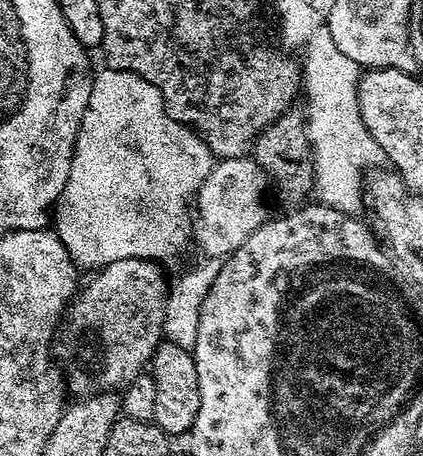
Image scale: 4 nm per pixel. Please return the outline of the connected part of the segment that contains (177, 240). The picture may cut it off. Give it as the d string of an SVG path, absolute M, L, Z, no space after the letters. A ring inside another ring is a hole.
M101 68L98 74L92 75L93 87L91 96L85 99L85 111L83 120L77 128L77 143L73 145L73 152L69 160L69 179L67 184L61 188L61 201L55 206L55 233L57 238L67 248L82 271L96 272L107 262L115 260L127 260L128 258L147 258L150 260L162 260L161 258L173 258L185 245L191 242L191 203L194 201L197 189L201 181L209 175L209 169L215 165L215 159L210 154L207 144L197 132L185 126L181 122L171 120L171 116L165 111L163 96L155 84L143 80L143 76L133 74L129 70L110 70Z

